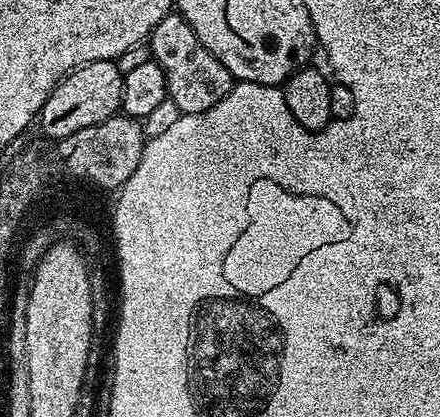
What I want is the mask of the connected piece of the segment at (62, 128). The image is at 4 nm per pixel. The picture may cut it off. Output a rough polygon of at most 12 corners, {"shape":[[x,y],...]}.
{"shape":[[99,60],[47,96],[39,126],[60,140],[121,109],[123,71]]}

